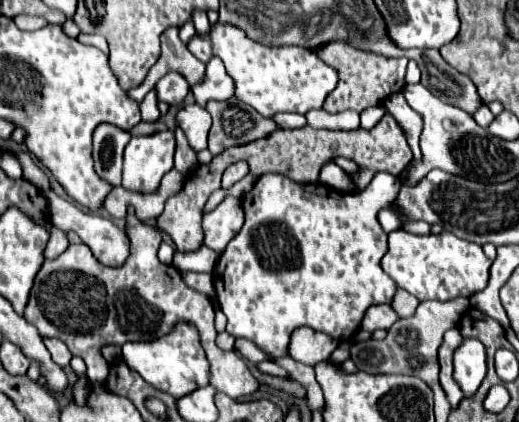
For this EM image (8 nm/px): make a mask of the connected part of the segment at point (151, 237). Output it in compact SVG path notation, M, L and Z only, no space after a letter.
M127 218L127 236L131 240L129 262L121 268L101 266L85 244L69 244L69 248L55 260L45 260L35 276L29 302L23 316L37 326L41 336L61 338L71 354L81 356L87 366L87 378L91 382L105 382L95 378L95 352L105 344L123 346L125 342L147 342L169 334L179 320L193 322L199 330L203 348L211 362L211 386L231 398L243 398L259 388L259 382L249 372L239 354L223 352L215 344L215 310L205 294L185 286L175 266L165 266L157 258L161 244L159 230Z

